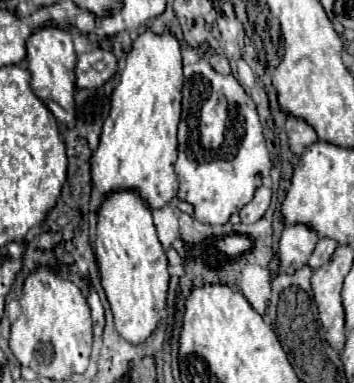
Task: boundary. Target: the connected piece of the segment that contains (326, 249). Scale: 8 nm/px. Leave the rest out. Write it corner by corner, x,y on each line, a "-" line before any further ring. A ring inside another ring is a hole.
322,238
322,240
318,240
316,250
312,252
312,256
310,256
310,260
308,260
308,266
310,266
312,270
324,266
324,264
332,258
336,246
338,246
338,244
336,244
334,240
330,240
330,238

